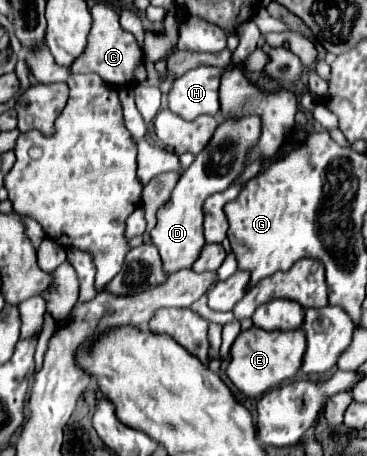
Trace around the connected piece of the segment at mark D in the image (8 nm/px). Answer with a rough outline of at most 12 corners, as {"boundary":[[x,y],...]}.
{"boundary":[[261,116],[223,120],[151,230],[167,274],[191,268],[203,202],[245,170]]}

